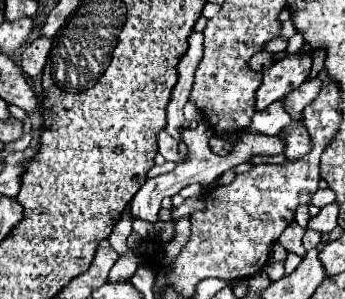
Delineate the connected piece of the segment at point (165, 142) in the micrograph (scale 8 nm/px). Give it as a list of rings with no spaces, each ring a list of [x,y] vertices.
[[[161,131],[161,135],[159,135],[159,143],[157,143],[157,145],[159,145],[159,153],[163,155],[163,159],[173,161],[173,163],[183,163],[185,155],[181,155],[181,153],[179,153],[177,141],[175,141],[169,133]]]

